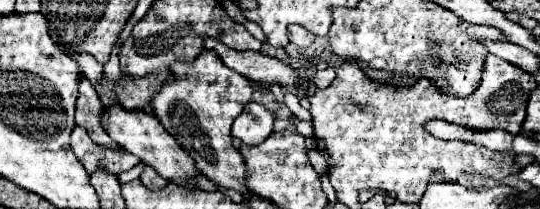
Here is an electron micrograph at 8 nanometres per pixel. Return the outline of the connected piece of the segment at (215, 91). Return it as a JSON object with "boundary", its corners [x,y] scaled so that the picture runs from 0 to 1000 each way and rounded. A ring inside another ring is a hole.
{"boundary":[[[374,244],[352,301],[319,301],[315,349],[319,368],[278,474],[293,579],[330,694],[352,732],[374,837],[407,895],[463,923],[452,914],[452,780],[444,780],[444,722],[430,703],[426,646],[430,579],[452,531],[452,502],[467,483],[463,388],[415,321],[389,244]]]}

